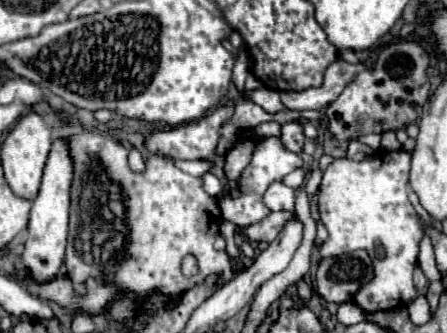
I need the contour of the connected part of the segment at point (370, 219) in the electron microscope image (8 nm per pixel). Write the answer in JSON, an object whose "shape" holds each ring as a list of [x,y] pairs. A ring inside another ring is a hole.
{"shape":[[[404,148],[392,152],[380,150],[380,154],[360,162],[347,157],[334,160],[326,168],[320,184],[318,210],[328,230],[328,240],[320,246],[320,254],[326,258],[364,248],[374,258],[374,266],[378,266],[374,282],[354,296],[354,302],[366,312],[406,306],[418,296],[412,274],[418,264],[424,230],[416,208],[408,200],[408,172],[410,152]]]}

